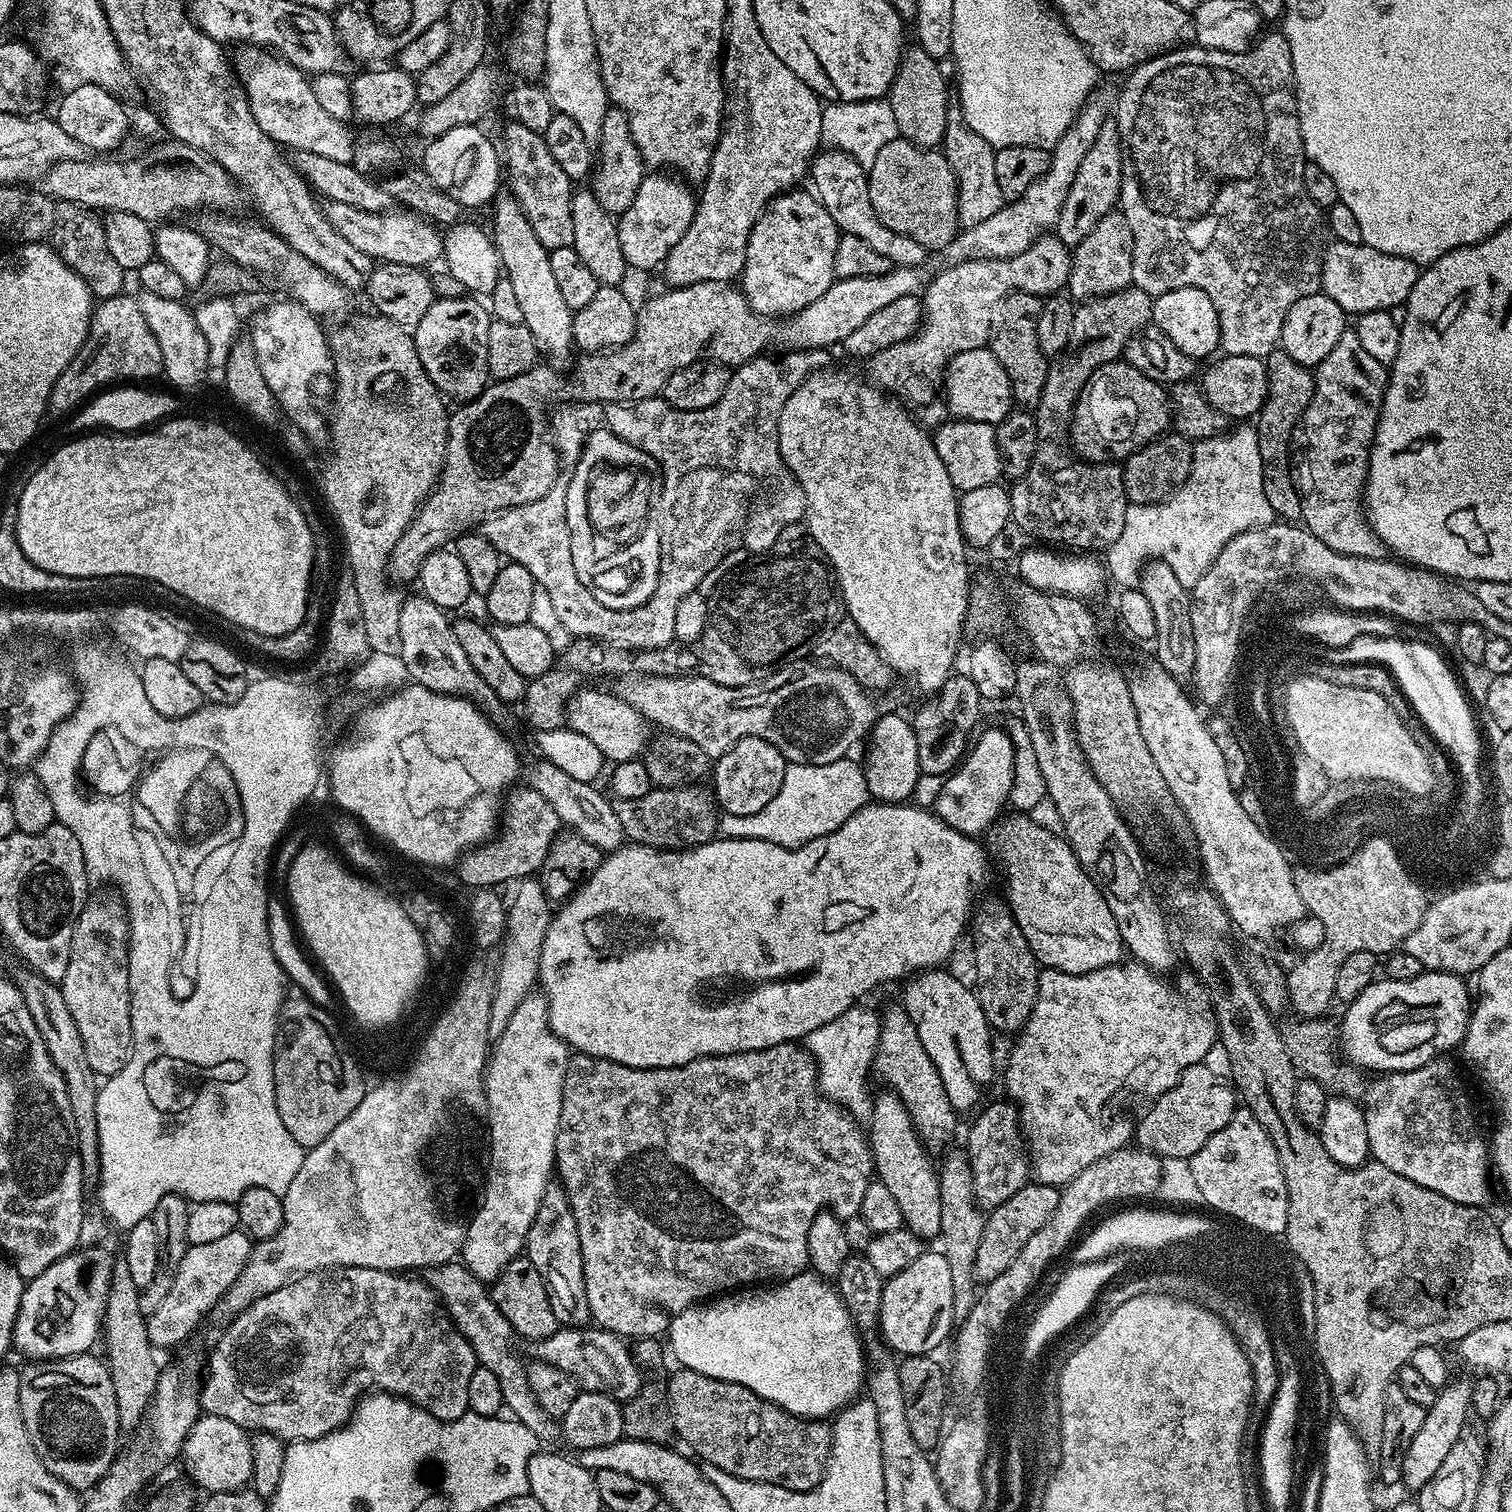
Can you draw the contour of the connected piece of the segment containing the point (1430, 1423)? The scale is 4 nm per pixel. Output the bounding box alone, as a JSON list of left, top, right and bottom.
[1402,1379,1472,1494]

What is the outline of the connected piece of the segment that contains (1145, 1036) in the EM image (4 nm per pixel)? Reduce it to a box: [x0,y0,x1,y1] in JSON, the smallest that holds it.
[1004,962,1218,1186]

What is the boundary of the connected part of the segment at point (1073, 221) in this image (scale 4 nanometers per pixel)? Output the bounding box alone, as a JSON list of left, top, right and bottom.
[1054,118,1122,246]

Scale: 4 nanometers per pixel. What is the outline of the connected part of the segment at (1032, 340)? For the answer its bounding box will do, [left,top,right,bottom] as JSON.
[990,292,1050,406]

